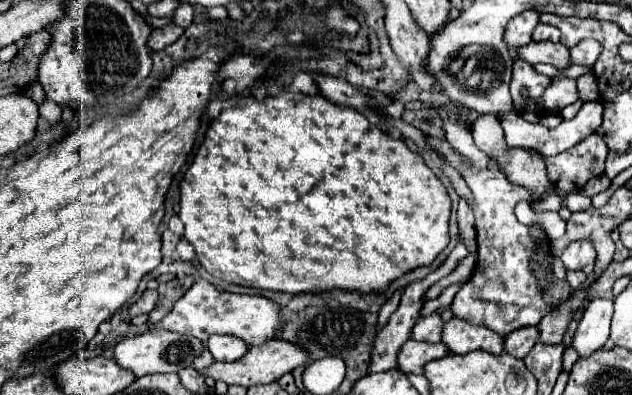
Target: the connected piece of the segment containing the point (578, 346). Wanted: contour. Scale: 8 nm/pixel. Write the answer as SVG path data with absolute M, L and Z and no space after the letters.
M595 298L585 308L571 342L571 348L579 354L579 358L587 358L603 348L603 344L609 340L611 316L613 316L613 300Z

